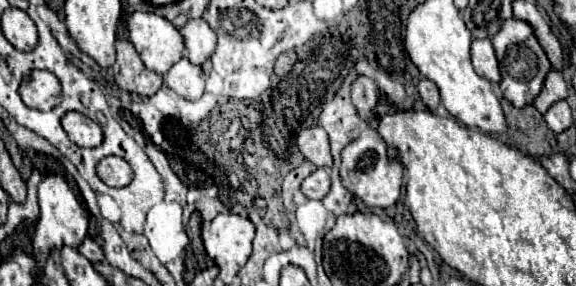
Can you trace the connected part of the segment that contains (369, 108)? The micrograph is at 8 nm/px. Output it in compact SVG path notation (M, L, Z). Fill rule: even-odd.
M357 78L353 82L353 90L351 90L351 100L359 112L359 116L365 120L365 122L373 122L377 120L375 116L375 106L379 102L379 90L377 90L377 84L371 80L371 78Z

